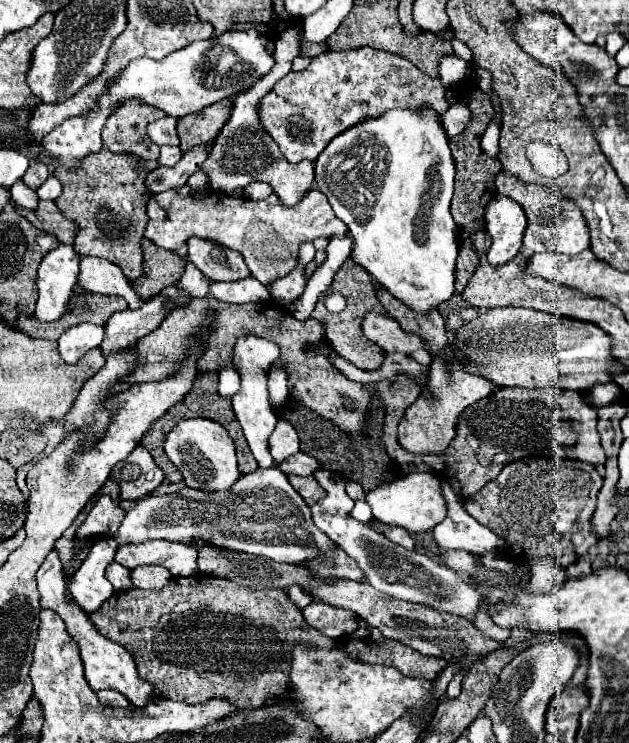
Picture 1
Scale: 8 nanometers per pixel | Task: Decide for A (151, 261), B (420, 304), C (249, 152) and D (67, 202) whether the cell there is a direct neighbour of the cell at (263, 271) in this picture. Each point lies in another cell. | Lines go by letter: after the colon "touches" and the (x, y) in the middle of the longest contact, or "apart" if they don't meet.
A: touches (159, 246)
B: touches (332, 209)
C: touches (292, 205)
D: touches (147, 215)

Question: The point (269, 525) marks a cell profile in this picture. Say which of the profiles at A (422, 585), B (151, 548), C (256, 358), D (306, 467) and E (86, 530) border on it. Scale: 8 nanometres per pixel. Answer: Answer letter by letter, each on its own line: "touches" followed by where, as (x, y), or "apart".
A: touches (320, 528)
B: touches (159, 539)
C: touches (265, 467)
D: touches (282, 471)
E: touches (119, 524)

